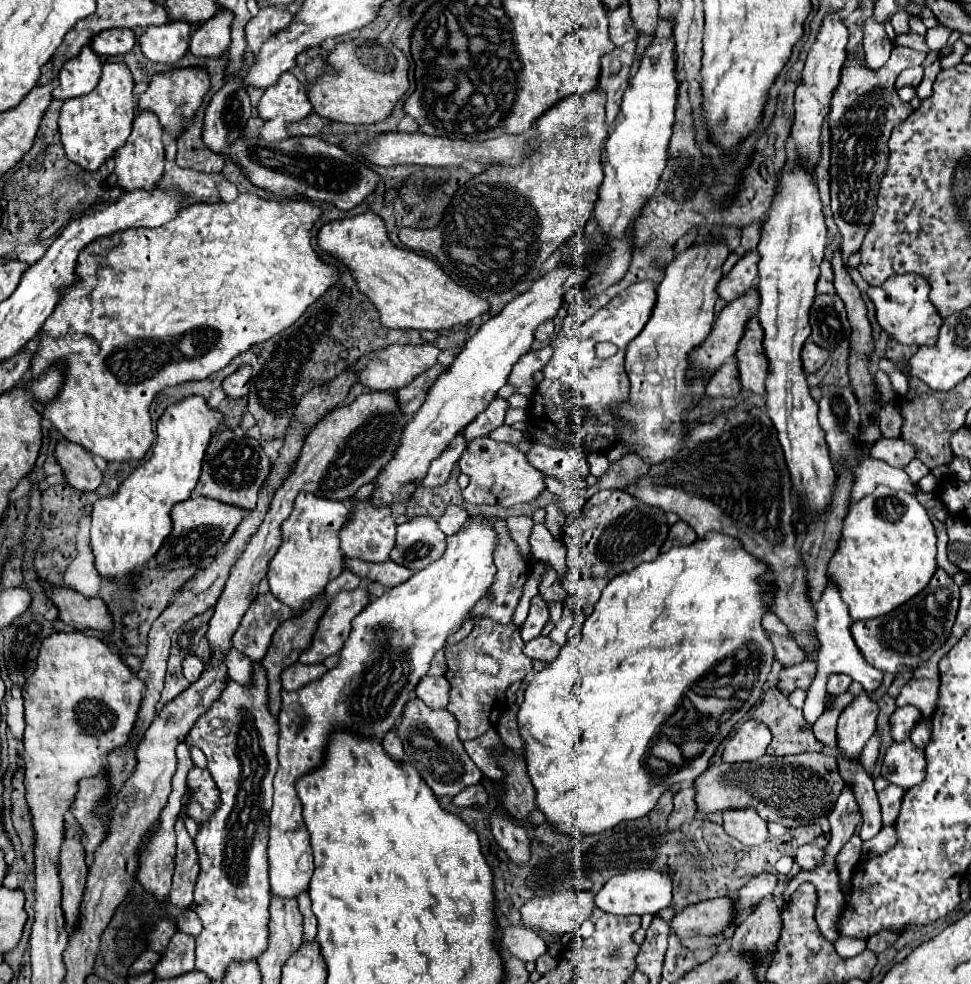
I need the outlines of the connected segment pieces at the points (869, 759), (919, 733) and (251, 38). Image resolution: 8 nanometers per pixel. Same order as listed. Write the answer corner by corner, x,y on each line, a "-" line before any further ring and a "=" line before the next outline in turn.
875,732
873,738
871,738
871,740
867,742
867,746
863,748
861,756
859,756
863,768
865,768
869,774
871,774
873,768
875,768
875,760
877,760
877,754
879,754
879,742
881,742
881,736
=
919,722
917,724
917,728
911,732
911,742
915,744
915,746
919,746
919,748
925,748
927,746
927,742
929,742
929,734
931,734
931,726
927,724
927,722
=
259,8
259,14
253,16
249,22
247,22
247,28
245,28
245,36
247,36
247,44
249,44
249,50
253,54
259,52
261,44
275,32
287,28
287,24
293,20
293,14
287,12
285,8

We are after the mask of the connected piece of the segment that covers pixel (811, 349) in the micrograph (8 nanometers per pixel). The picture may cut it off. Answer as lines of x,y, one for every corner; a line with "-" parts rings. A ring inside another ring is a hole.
807,340
803,346
803,352
801,352
801,358
803,358
803,370
807,374
813,374
827,362
827,352
823,348
819,348
815,342

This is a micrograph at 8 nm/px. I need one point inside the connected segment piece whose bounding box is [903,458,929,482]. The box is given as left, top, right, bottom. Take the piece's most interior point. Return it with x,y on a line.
916,468

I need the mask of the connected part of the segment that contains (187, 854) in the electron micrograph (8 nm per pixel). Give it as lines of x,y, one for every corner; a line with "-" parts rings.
177,818
175,822
175,834
177,834
177,856
175,856
175,874
169,900
177,908
189,908
193,902
193,890
199,876
197,850
181,818

